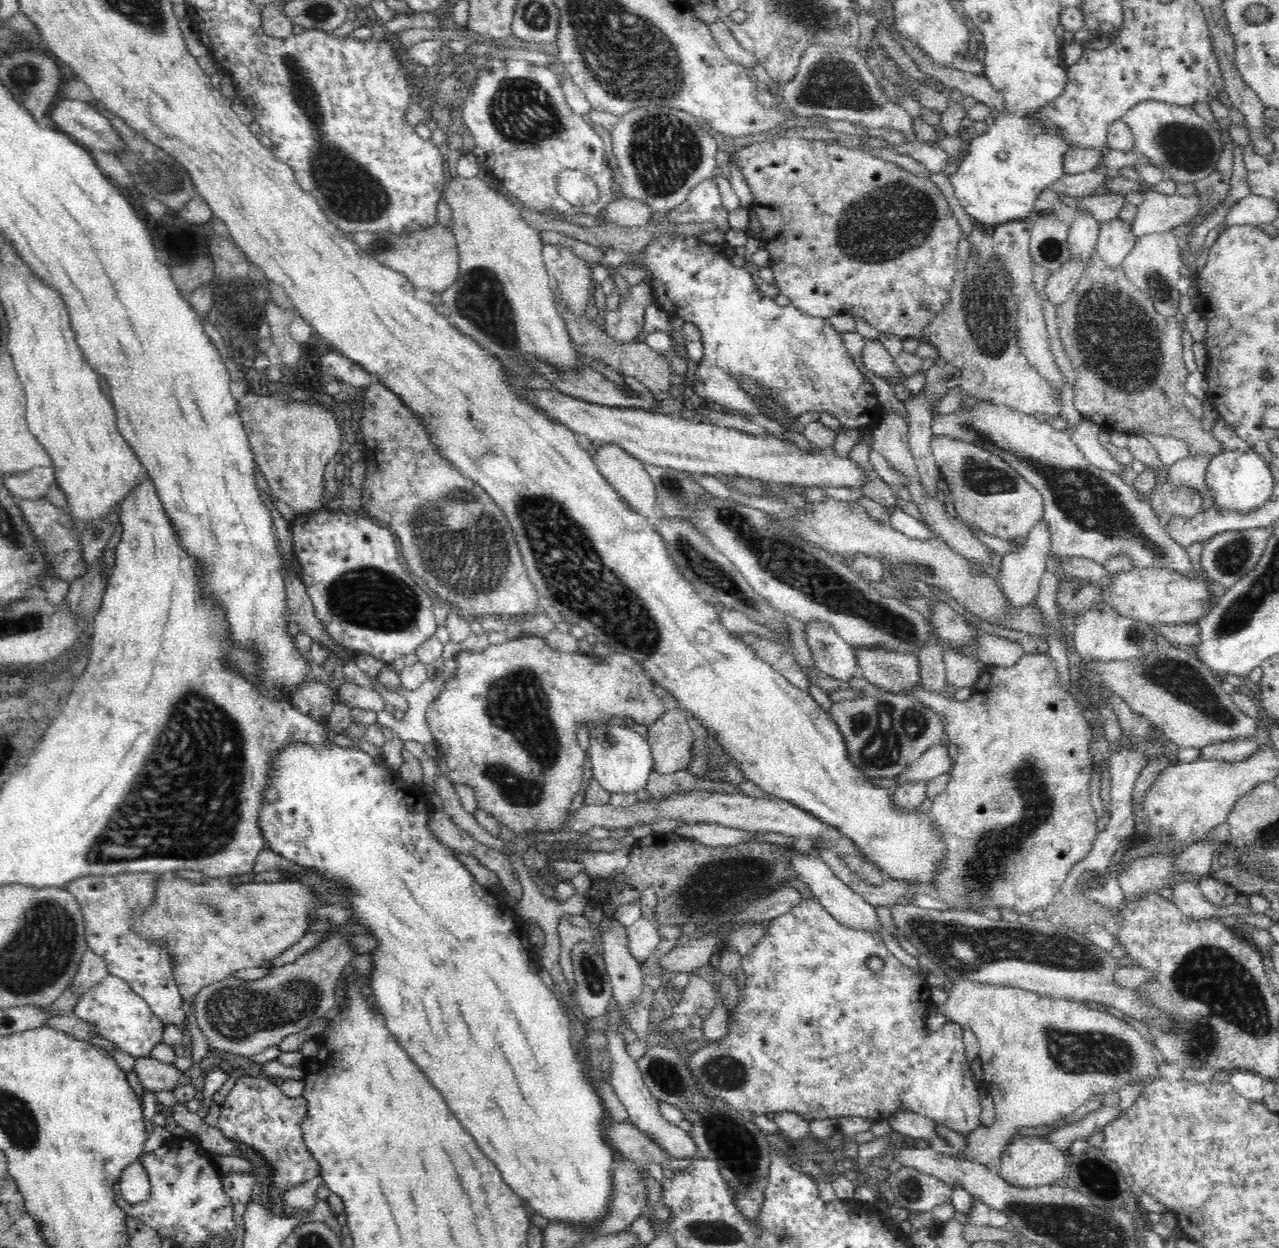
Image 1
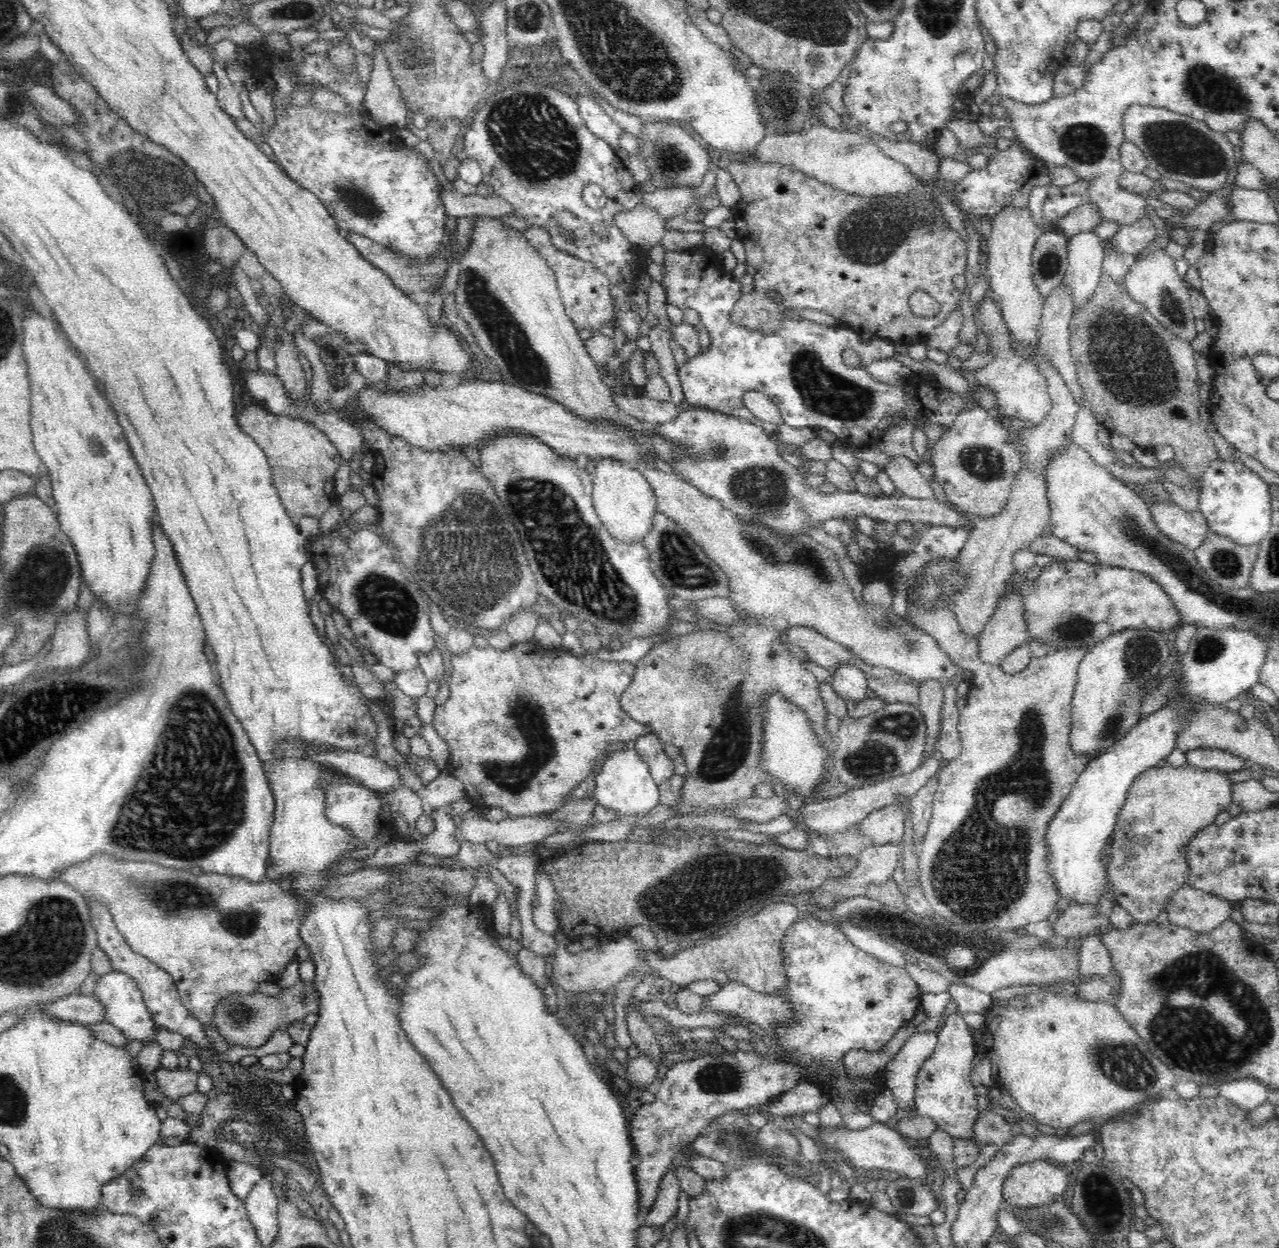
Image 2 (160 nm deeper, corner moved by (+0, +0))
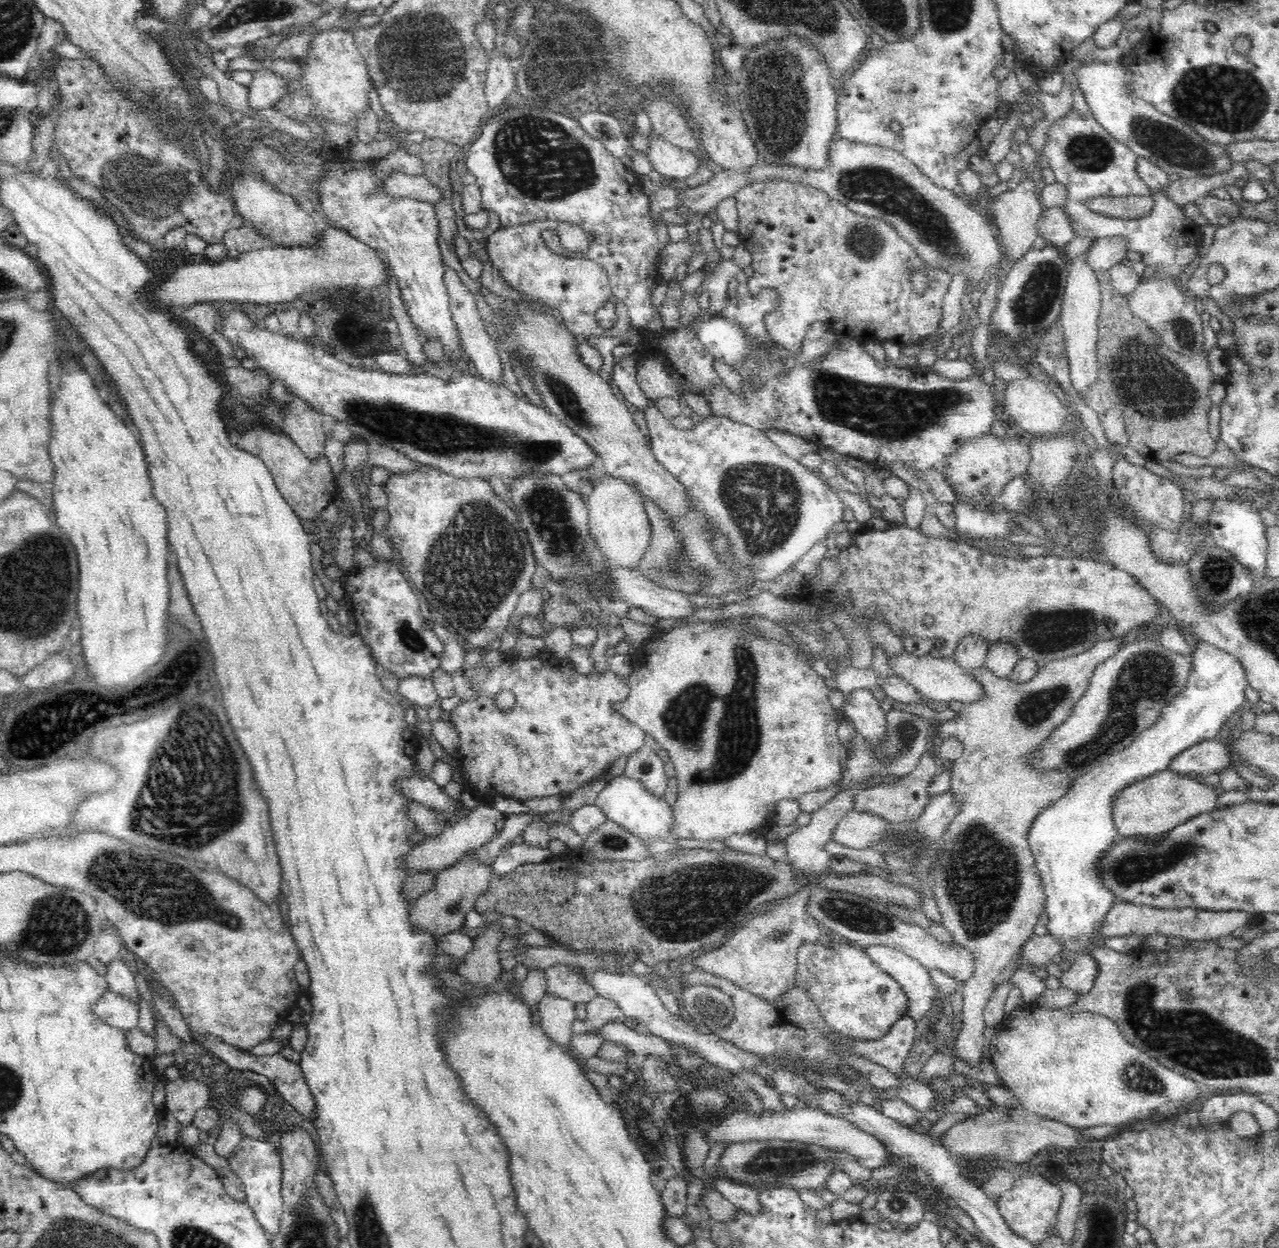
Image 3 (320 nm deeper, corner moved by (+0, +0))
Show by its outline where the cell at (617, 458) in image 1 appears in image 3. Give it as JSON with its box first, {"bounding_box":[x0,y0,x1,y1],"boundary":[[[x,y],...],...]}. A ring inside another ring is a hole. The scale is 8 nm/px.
{"bounding_box":[587,475,652,567],"boundary":[[[611,475],[599,477],[593,486],[592,492],[587,496],[587,509],[590,534],[594,536],[598,549],[606,554],[606,559],[614,567],[637,567],[650,546],[652,530],[642,494],[636,486],[628,484],[623,478]]]}

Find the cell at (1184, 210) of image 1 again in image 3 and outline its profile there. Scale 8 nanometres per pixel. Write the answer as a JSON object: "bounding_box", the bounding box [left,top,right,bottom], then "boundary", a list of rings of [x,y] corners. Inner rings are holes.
{"bounding_box":[1085,236,1127,271],"boundary":[[[1110,236],[1095,239],[1085,254],[1090,268],[1109,271],[1112,266],[1122,263],[1126,258],[1127,242],[1125,237]]]}

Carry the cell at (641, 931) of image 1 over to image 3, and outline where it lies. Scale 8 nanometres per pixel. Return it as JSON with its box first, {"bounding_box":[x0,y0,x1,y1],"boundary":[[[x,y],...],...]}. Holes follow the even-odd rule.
{"bounding_box":[545,964,596,1002],"boundary":[[[556,964],[545,970],[545,987],[558,998],[571,1000],[572,1002],[590,1002],[596,998],[594,987],[587,982],[585,974],[588,968],[573,968],[567,964]]]}

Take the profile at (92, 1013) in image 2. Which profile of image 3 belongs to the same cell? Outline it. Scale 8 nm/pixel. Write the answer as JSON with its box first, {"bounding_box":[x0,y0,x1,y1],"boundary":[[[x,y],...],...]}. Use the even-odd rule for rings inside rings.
{"bounding_box":[92,990,140,1032],"boundary":[[[110,990],[104,992],[102,998],[98,998],[98,1002],[92,1008],[102,1023],[125,1032],[137,1028],[140,1022],[138,1003],[117,992]]]}

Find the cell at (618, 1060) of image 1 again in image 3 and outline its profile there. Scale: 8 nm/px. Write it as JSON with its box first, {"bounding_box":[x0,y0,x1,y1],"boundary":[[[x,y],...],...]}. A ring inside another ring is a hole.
{"bounding_box":[711,1176,764,1214],"boundary":[[[717,1176],[714,1180],[711,1186],[720,1191],[724,1198],[727,1198],[741,1212],[758,1214],[764,1210],[758,1197],[757,1187],[736,1184],[723,1176]]]}

